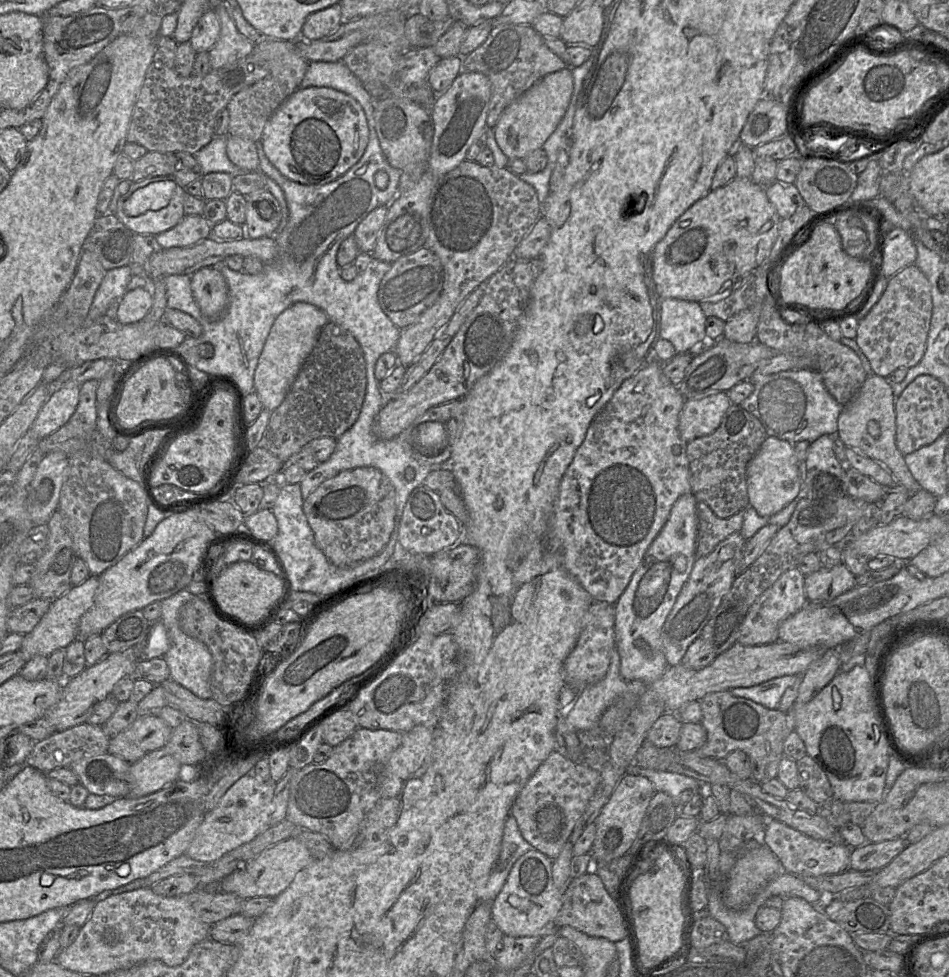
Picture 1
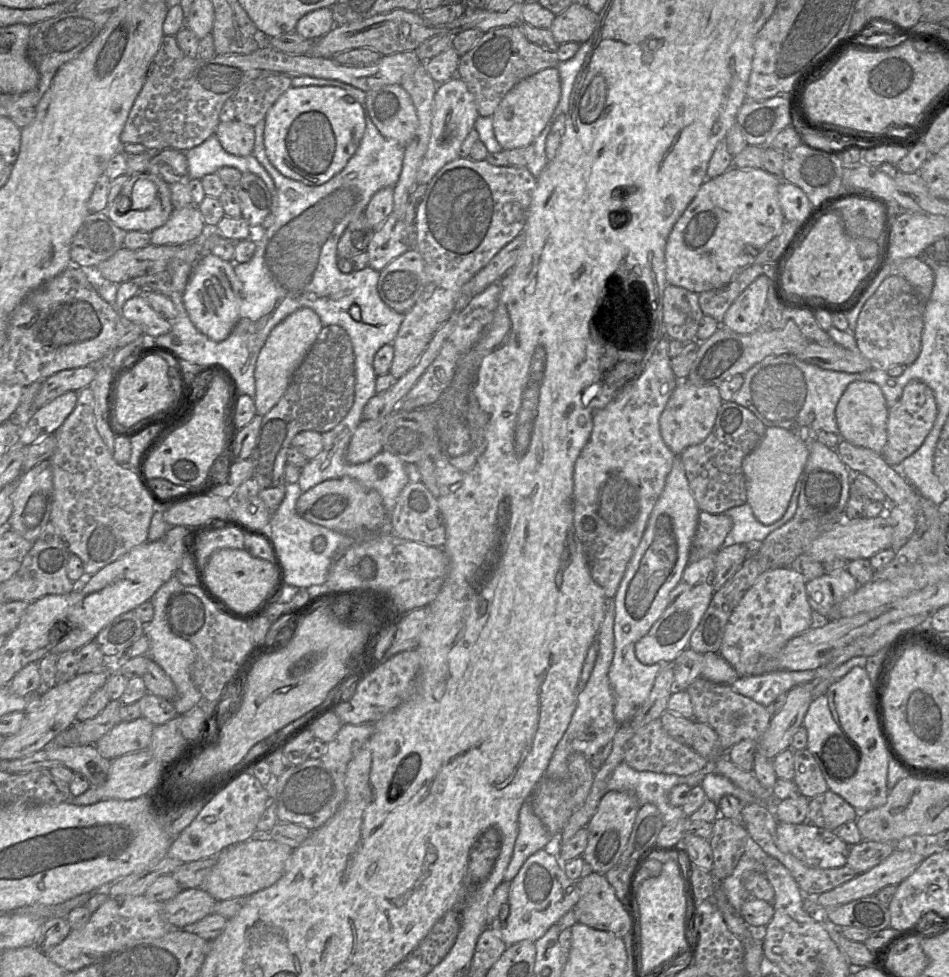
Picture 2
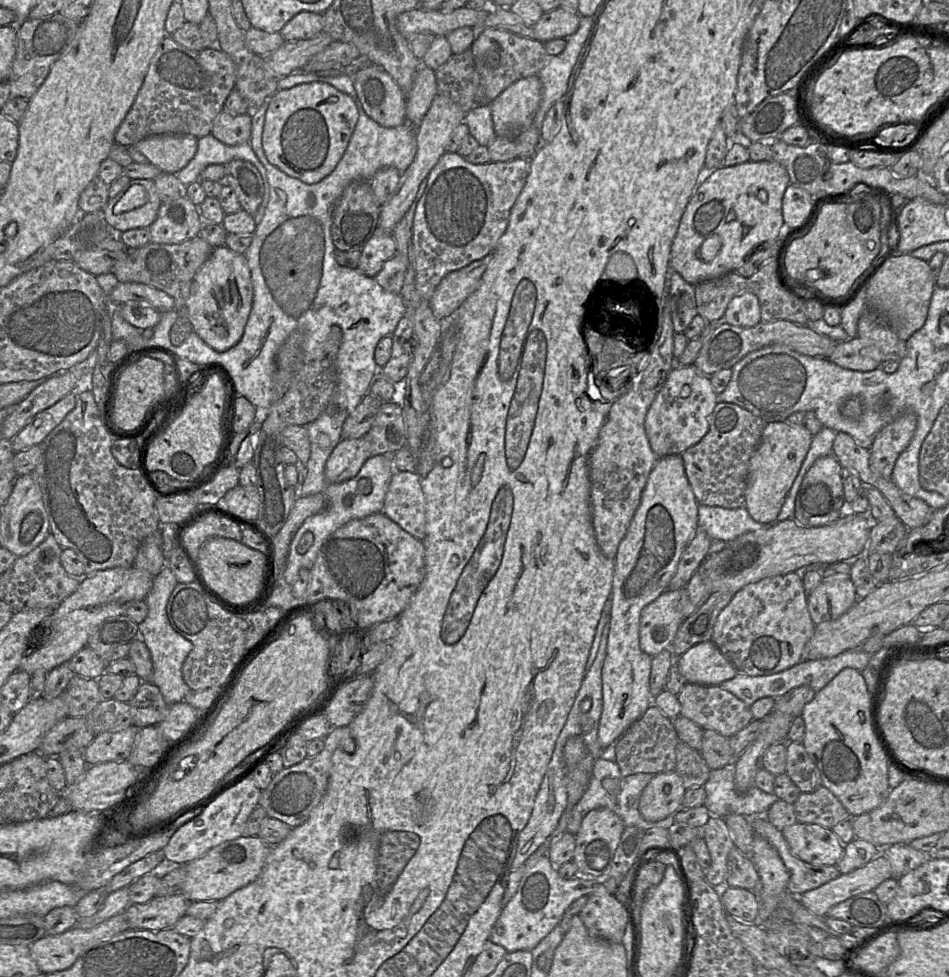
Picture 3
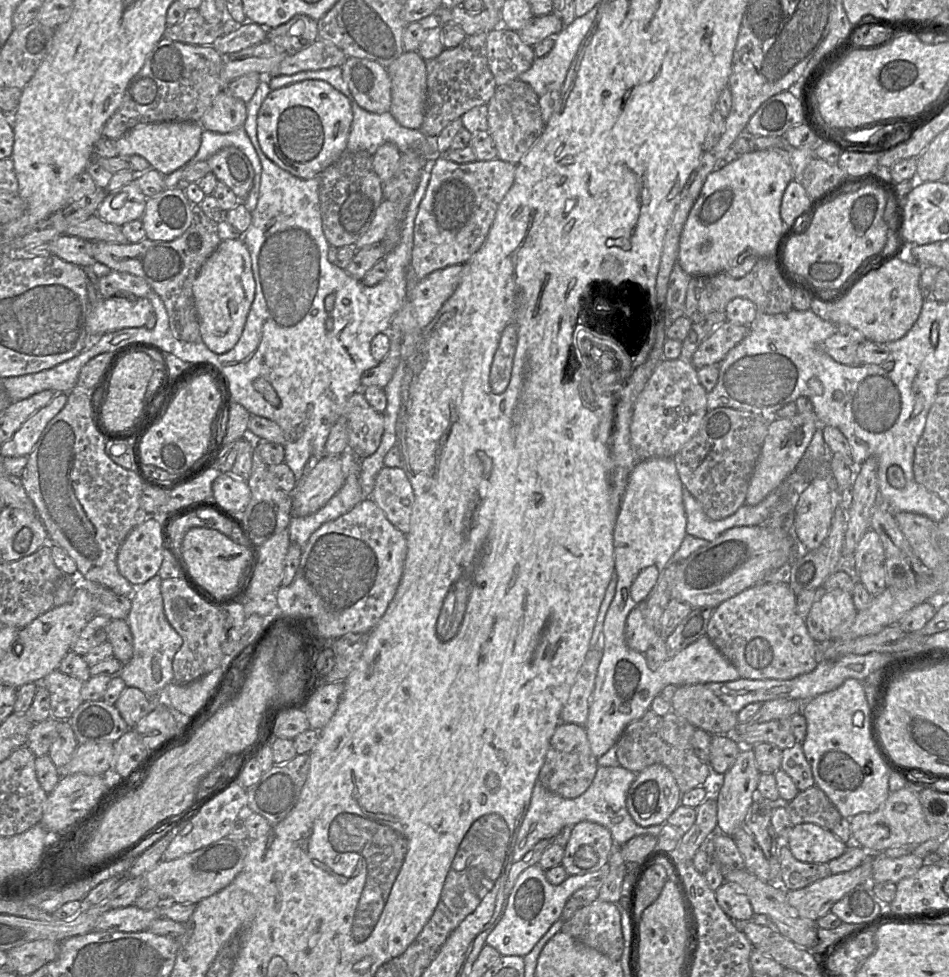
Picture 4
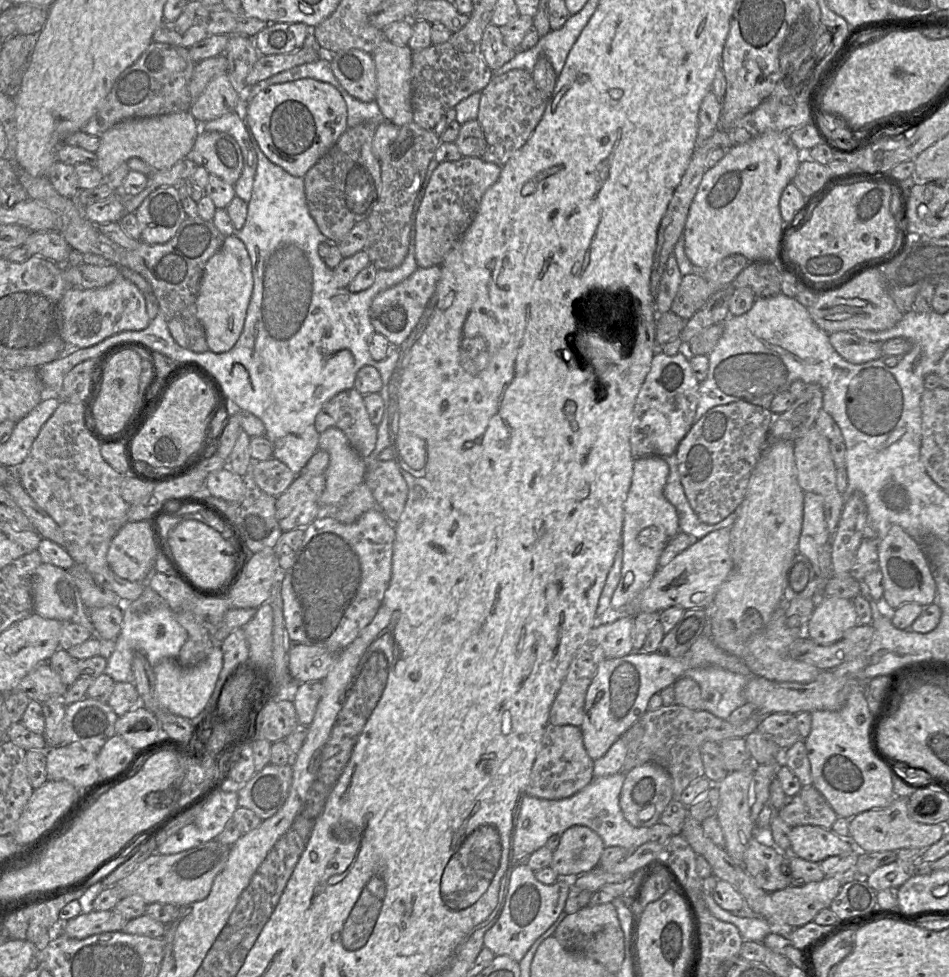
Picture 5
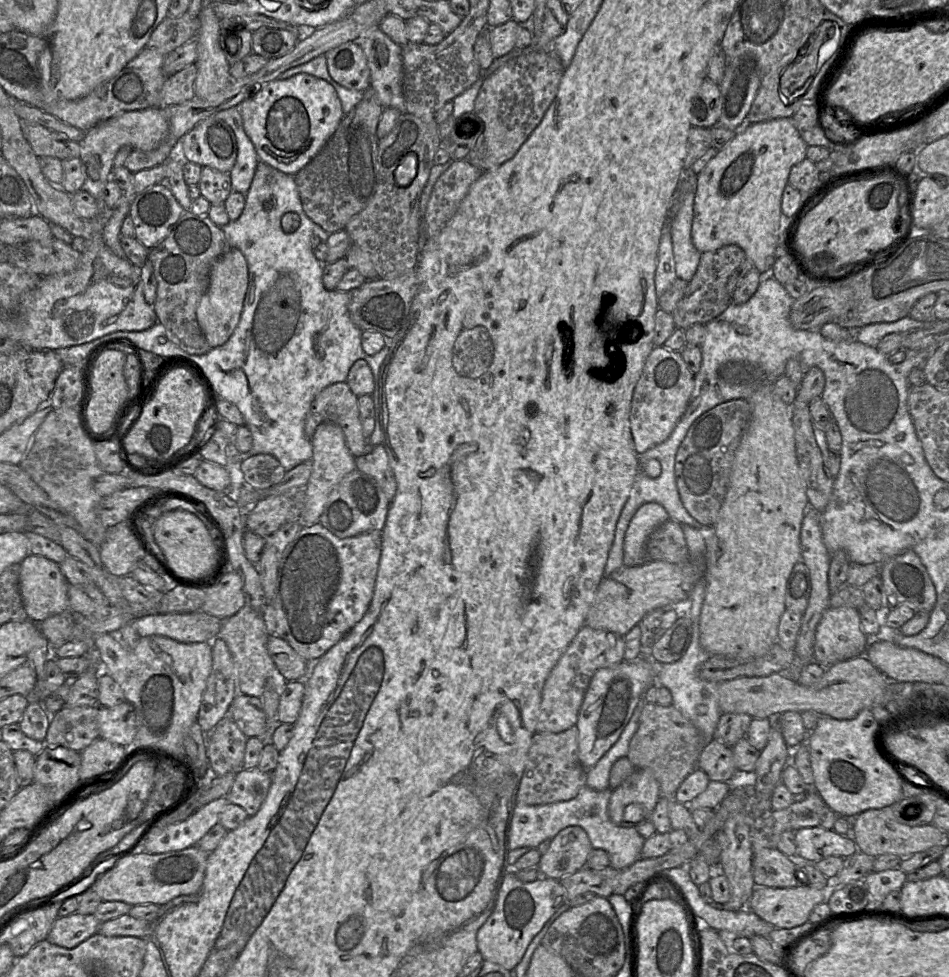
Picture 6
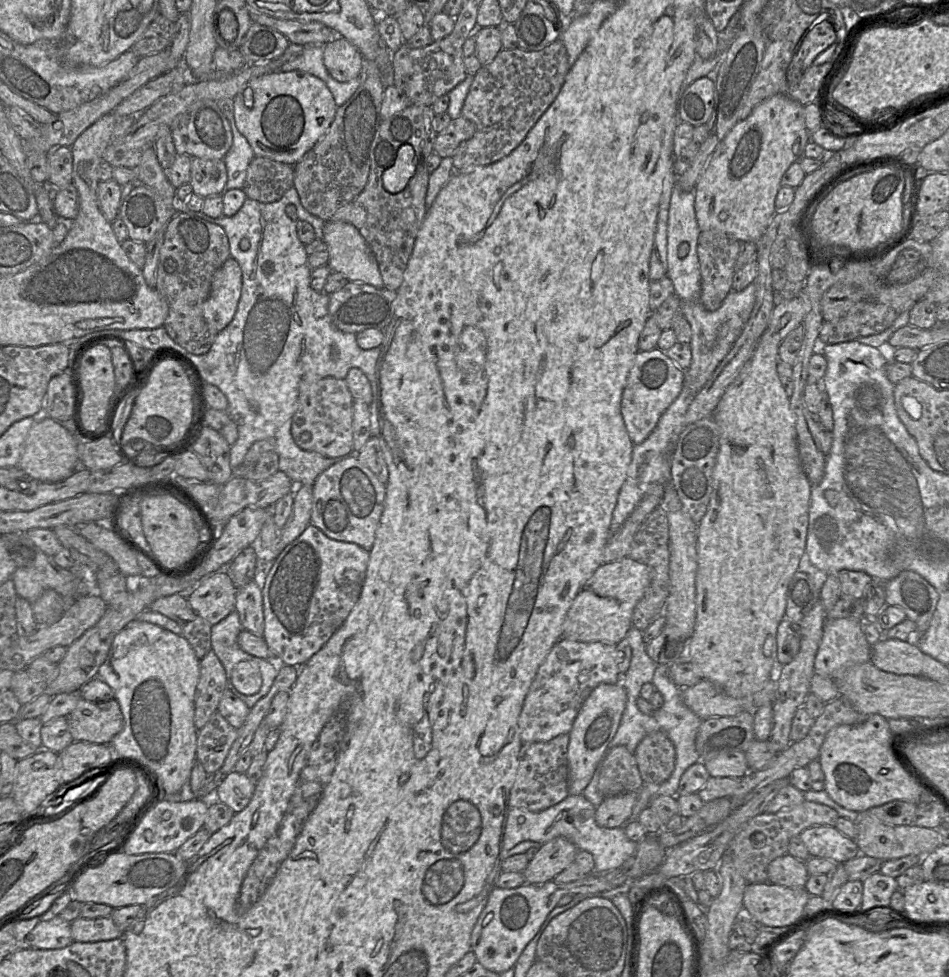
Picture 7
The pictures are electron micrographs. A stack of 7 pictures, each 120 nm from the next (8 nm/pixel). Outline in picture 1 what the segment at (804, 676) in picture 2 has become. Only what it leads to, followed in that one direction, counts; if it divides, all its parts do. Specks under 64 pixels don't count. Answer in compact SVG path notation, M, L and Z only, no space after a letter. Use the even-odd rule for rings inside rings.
M785 675L750 687L735 687L730 693L758 703L768 709L777 709L785 690L801 675Z

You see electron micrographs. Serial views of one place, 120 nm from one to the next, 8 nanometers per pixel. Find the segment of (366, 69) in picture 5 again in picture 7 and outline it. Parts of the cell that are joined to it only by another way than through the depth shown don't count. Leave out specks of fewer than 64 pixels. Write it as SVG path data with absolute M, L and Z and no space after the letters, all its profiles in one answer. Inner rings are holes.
M341 36L323 45L324 66L336 81L347 82L359 77L362 58L357 48Z

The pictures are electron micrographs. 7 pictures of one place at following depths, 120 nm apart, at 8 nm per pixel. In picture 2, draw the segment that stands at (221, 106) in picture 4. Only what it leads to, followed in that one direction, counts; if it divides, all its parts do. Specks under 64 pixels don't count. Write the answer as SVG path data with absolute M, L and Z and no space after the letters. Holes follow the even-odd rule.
M237 120L220 122L215 135L227 153L236 156L252 155L255 142L254 127Z

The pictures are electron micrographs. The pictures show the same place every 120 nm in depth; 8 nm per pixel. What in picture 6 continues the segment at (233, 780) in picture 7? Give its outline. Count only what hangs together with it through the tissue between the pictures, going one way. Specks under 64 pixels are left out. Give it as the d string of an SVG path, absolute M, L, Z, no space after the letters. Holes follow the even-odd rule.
M258 768L242 769L236 774L234 783L225 797L229 803L242 807L248 816L253 816L265 801L271 782L271 773Z

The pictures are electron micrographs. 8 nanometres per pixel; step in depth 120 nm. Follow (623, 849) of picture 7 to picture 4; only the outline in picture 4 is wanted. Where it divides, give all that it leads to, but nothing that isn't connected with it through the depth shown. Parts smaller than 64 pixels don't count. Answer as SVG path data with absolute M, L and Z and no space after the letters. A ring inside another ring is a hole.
M620 765L617 767L598 766L595 777L588 789L580 796L567 799L545 789L536 781L529 807L523 817L513 850L512 862L518 862L533 846L542 839L552 839L560 830L568 825L582 821L590 821L606 827L615 845L623 845L635 836L651 834L657 837L663 824L642 827L630 816L626 807L626 798L637 773Z

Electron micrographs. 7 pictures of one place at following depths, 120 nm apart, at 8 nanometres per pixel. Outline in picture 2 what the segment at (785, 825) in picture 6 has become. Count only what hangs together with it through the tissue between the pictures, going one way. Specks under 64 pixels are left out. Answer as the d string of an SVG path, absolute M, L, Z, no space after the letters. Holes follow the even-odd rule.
M829 789L808 801L806 822L834 831L848 821L856 821L859 813L842 797Z

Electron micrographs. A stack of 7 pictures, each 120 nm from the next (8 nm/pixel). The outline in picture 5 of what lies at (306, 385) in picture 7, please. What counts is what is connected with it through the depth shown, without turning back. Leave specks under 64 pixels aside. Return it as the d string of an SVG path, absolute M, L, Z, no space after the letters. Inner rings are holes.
M354 388L332 397L317 414L317 432L321 434L330 427L343 431L351 447L365 460L375 449L378 426L369 418L363 395Z

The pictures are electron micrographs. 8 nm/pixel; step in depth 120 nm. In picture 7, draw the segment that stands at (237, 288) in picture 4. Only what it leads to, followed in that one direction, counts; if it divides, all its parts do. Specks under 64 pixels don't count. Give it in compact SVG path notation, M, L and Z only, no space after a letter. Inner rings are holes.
M229 257L215 272L210 294L203 305L203 316L217 332L233 319L242 290L242 271L238 262Z

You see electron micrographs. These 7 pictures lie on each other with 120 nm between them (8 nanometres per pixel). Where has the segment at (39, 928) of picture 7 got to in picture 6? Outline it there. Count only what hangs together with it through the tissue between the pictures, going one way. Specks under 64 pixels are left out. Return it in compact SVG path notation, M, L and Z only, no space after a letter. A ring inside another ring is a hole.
M73 913L58 917L46 939L57 946L73 948L97 934L100 925L101 922L93 914Z

